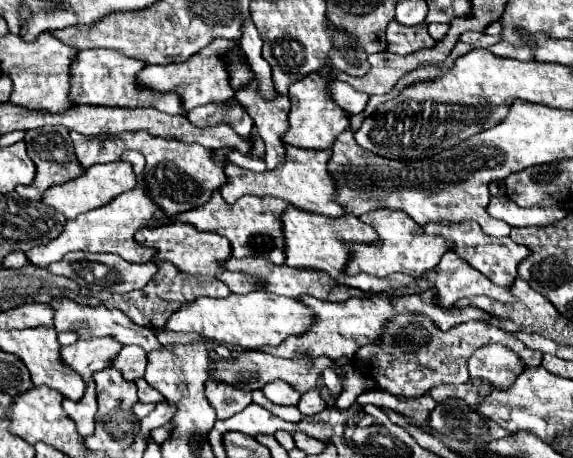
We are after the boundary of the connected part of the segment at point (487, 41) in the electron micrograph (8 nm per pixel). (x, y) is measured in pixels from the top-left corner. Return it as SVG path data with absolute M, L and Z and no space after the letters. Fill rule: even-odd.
M470 31L470 33L464 33L464 35L460 37L460 41L468 43L468 45L472 45L472 47L484 47L484 49L488 49L490 45L498 43L500 37L492 37L492 35L486 35L486 33L474 33L474 31Z

